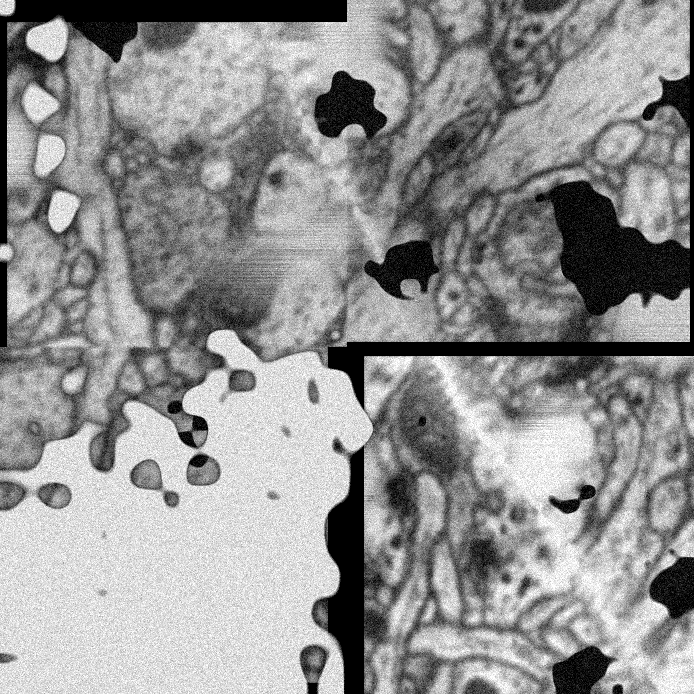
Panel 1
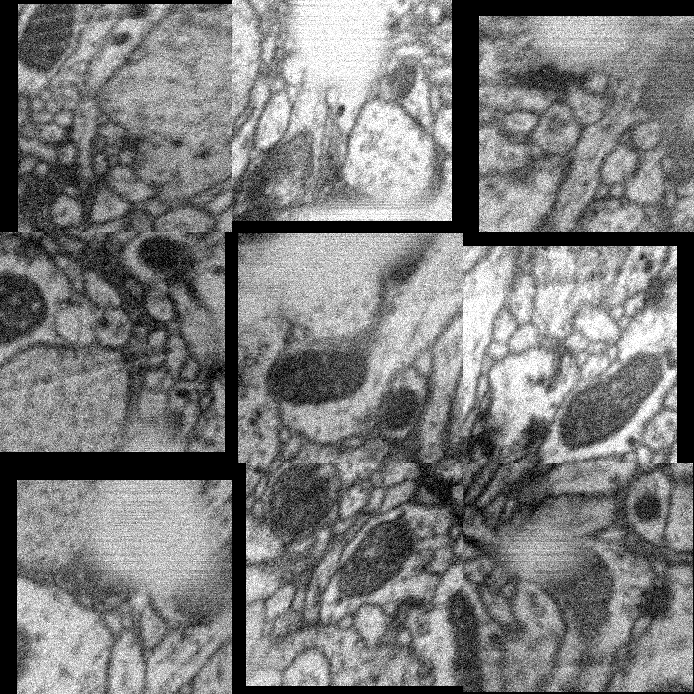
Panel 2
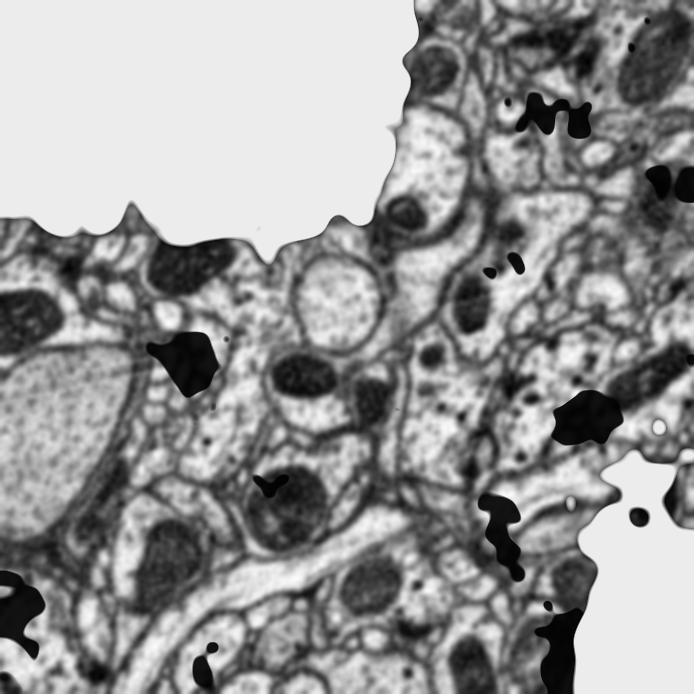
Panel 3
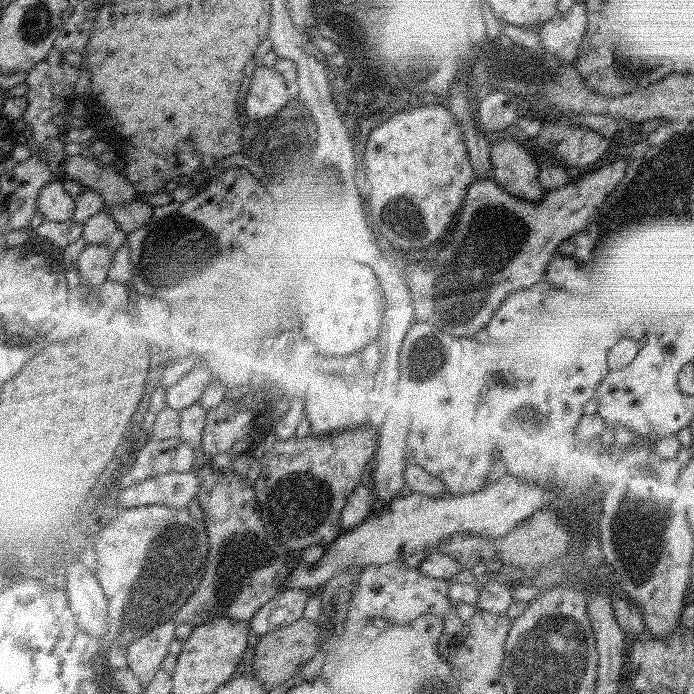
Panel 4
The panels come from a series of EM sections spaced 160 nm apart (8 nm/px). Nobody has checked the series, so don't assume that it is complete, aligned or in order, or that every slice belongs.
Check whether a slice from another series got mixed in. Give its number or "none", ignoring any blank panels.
none

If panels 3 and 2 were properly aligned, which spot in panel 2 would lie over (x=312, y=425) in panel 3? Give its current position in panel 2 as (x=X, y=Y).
(x=332, y=423)

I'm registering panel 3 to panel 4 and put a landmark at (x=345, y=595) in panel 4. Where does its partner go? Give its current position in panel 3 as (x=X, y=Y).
(x=336, y=592)

